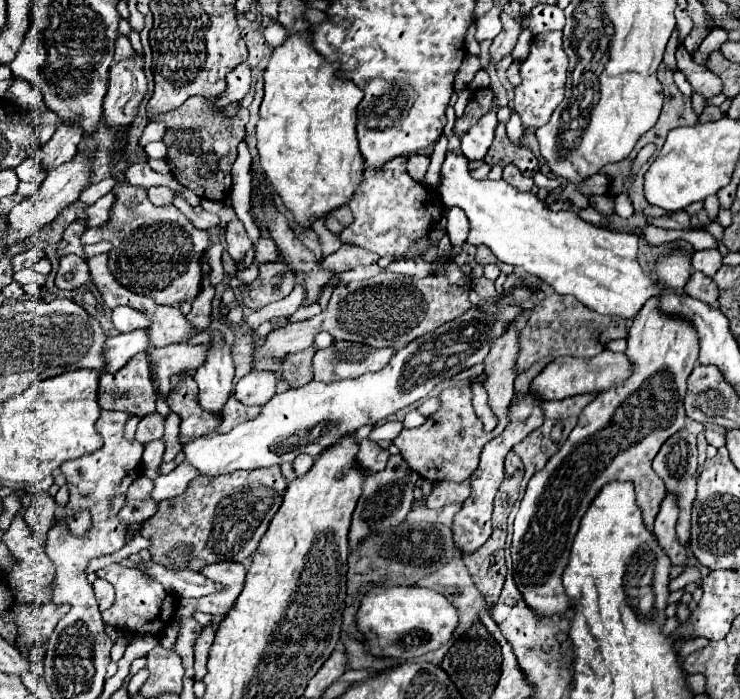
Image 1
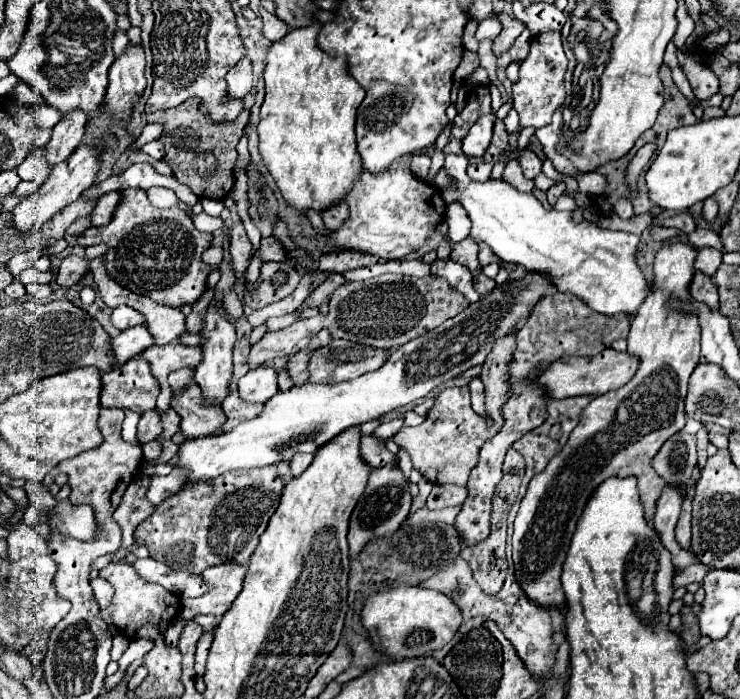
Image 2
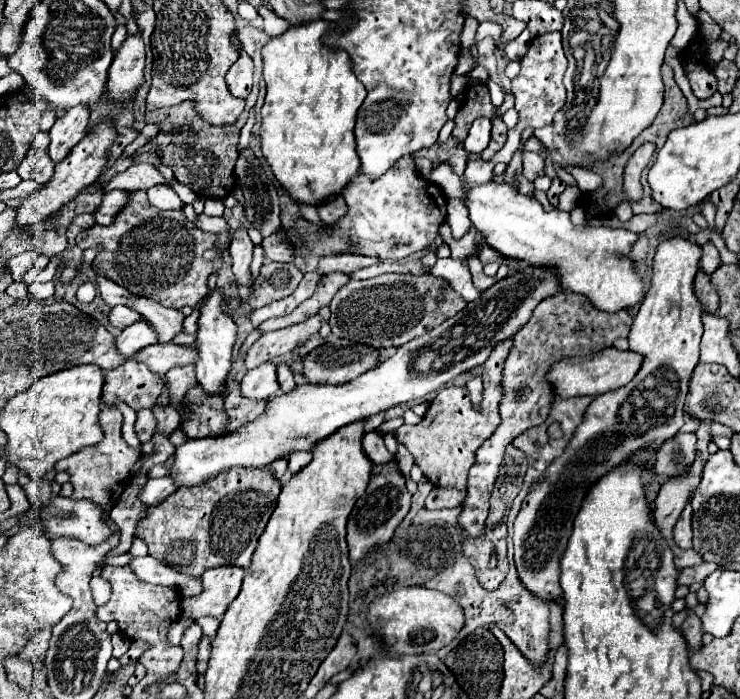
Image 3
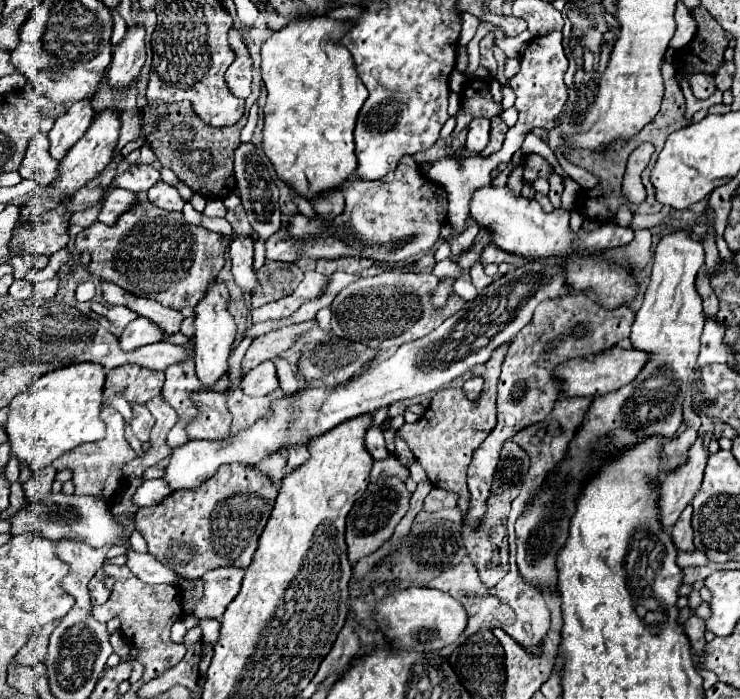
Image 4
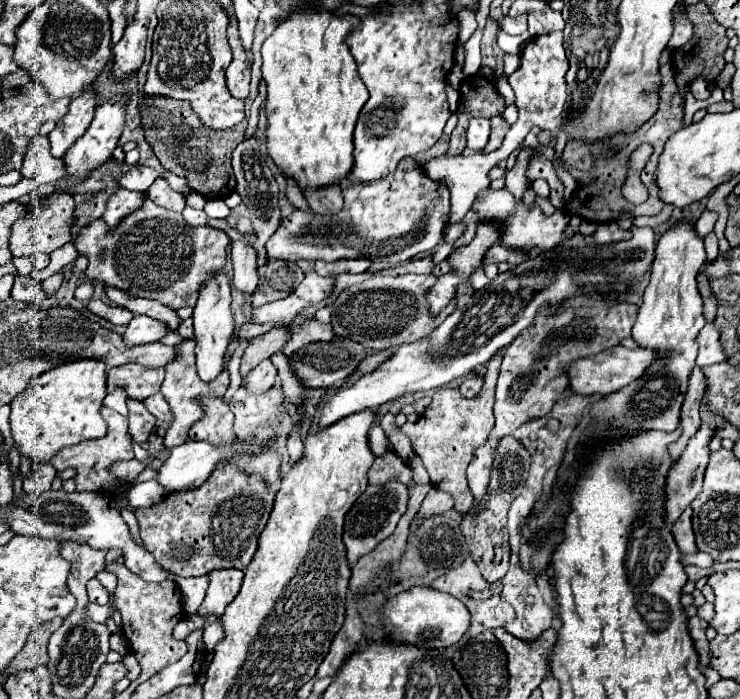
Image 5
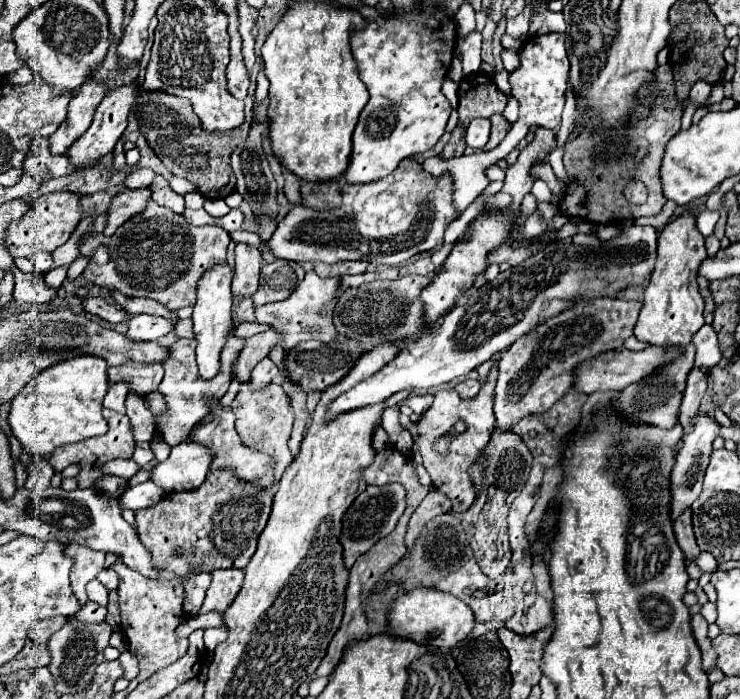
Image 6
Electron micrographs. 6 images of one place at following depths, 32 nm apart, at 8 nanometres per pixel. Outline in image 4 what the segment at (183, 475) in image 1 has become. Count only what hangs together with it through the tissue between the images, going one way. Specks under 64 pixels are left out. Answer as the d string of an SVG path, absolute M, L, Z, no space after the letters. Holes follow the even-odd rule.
M146 480L134 490L132 502L136 506L154 506L154 504L162 502L162 498L166 498L170 492L172 490L168 488L166 482L162 482L162 480Z

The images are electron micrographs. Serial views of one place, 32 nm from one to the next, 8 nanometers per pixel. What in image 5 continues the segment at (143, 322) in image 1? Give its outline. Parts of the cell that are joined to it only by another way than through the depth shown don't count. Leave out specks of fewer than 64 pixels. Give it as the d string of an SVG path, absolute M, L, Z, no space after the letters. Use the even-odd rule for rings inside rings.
M94 298L88 300L86 308L88 308L90 312L94 312L96 316L112 322L112 324L128 324L128 322L134 318L134 314L132 314L130 310L120 308L120 306L118 306L118 308L116 308L116 306L108 306L108 304L104 304L102 300L94 300Z

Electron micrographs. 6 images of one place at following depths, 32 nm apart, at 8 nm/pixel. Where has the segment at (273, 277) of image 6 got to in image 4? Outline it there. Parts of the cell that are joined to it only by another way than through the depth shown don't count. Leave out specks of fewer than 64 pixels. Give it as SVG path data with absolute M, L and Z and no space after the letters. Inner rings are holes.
M266 260L258 270L258 286L252 292L252 308L286 298L302 282L304 272L292 262Z

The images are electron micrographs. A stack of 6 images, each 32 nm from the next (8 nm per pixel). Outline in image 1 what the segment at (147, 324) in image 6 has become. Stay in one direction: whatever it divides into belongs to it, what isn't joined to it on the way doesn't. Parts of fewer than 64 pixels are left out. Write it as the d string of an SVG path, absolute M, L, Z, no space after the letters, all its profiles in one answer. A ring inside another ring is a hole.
M132 330L118 334L106 340L104 358L106 358L106 372L120 370L134 354L146 352L150 346L150 336L146 330Z

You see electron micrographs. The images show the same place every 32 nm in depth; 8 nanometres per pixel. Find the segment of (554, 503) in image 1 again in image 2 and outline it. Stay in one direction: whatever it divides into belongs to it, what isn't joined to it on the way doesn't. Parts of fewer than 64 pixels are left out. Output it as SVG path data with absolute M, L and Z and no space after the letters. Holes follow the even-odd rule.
M664 242L662 248L656 252L654 258L654 282L648 298L644 304L638 308L638 314L632 320L630 334L628 334L628 352L636 354L640 358L640 368L634 378L612 392L606 392L602 396L596 396L586 410L582 412L580 424L574 428L570 434L570 440L562 448L558 456L550 460L550 464L540 472L530 484L528 492L520 504L520 510L514 520L514 536L512 536L512 548L514 548L514 568L516 568L516 578L526 590L526 596L540 606L546 608L564 608L564 590L560 586L560 572L562 572L562 562L566 558L566 550L570 544L570 538L576 528L576 520L582 514L582 508L588 500L588 496L594 492L598 482L604 482L610 476L638 476L638 488L640 488L640 498L646 510L648 522L652 522L654 516L654 506L656 500L662 492L662 478L652 470L650 462L660 450L660 446L678 430L684 428L686 416L684 416L684 398L688 390L688 378L698 364L700 358L700 324L696 310L686 310L686 308L670 308L670 300L678 300L682 304L694 302L690 294L690 282L694 278L694 262L698 256L698 248L686 242Z

